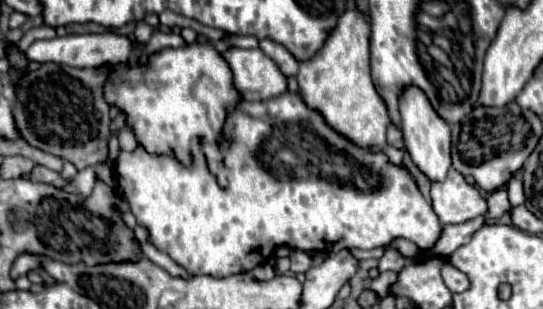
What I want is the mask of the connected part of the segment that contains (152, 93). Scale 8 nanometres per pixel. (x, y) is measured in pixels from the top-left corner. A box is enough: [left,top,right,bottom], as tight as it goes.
[103,42,241,186]

